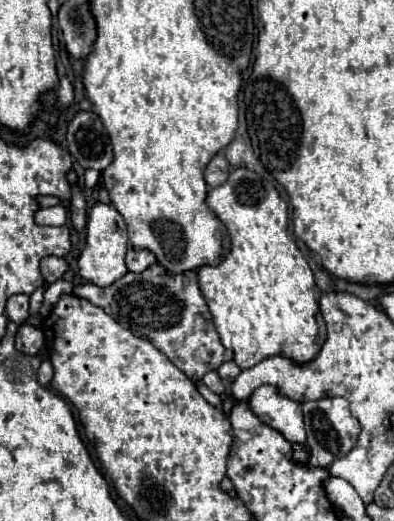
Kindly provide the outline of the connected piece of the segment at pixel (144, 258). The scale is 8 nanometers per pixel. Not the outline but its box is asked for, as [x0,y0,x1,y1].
[126,248,156,272]

